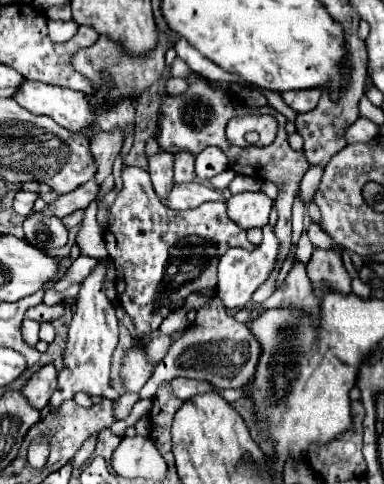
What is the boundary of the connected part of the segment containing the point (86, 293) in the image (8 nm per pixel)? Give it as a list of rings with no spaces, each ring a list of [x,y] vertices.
[[[98,261],[92,273],[80,283],[80,293],[76,297],[76,313],[68,331],[68,345],[64,351],[64,369],[58,373],[58,389],[50,399],[50,409],[56,409],[62,401],[72,399],[74,393],[84,391],[98,397],[118,399],[116,389],[110,385],[110,357],[116,349],[118,319],[112,301],[106,297],[106,265]]]

